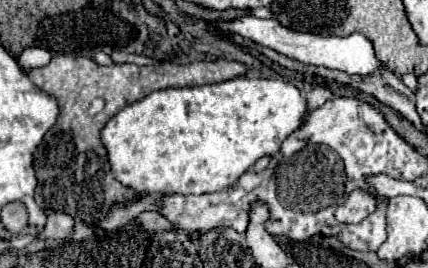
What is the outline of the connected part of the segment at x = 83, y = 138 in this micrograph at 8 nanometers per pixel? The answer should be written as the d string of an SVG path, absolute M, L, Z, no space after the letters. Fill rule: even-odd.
M54 55L48 65L32 69L28 73L30 81L40 87L42 91L54 95L60 103L60 117L56 125L48 131L44 137L38 153L36 153L36 177L38 181L44 181L44 195L46 199L60 211L74 215L78 219L86 217L86 223L104 221L112 207L128 207L138 201L138 193L130 187L124 187L118 183L112 175L106 147L100 139L102 127L114 117L120 109L124 109L128 103L140 101L148 93L156 89L168 89L168 87L180 87L180 85L206 85L206 83L218 83L226 79L234 79L240 75L246 75L248 67L240 61L228 61L228 59L216 59L216 61L198 61L188 65L176 65L176 63L160 63L160 65L110 65L102 67L94 63L88 57L72 57L72 55ZM102 97L104 109L96 115L90 115L90 103Z

